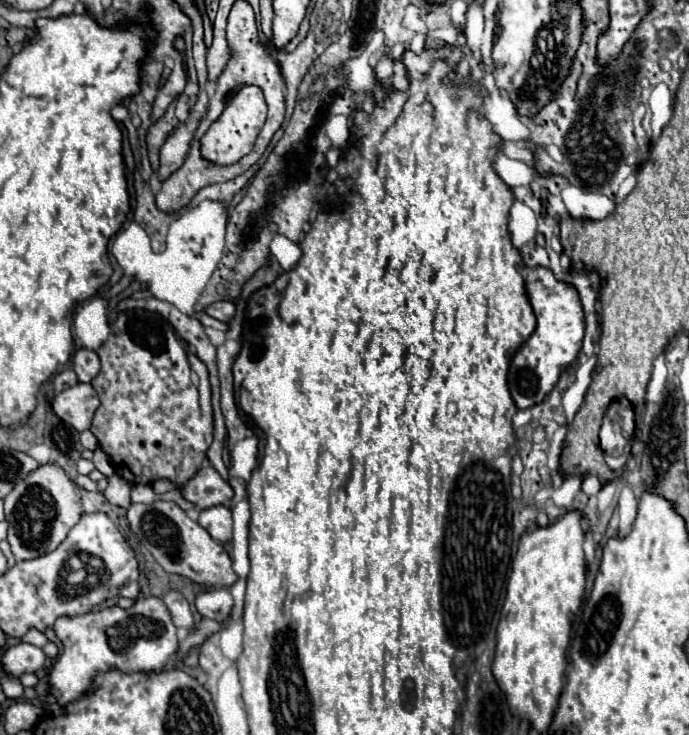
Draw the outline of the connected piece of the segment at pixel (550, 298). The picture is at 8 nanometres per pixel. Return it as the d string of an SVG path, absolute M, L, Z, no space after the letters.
M531 269L525 279L525 291L537 317L537 327L535 333L525 341L525 345L515 353L509 367L509 389L519 409L529 409L541 403L551 393L561 373L577 359L585 331L583 307L577 291L571 285L557 281L549 269Z

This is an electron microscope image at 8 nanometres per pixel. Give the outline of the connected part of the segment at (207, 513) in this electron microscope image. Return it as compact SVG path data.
M223 505L211 507L211 509L203 509L199 515L199 525L219 543L227 543L231 541L233 535L233 519L231 519L231 511Z

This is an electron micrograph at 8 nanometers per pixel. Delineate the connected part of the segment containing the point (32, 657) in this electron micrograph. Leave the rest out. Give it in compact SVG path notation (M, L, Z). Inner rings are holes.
M19 643L1 653L1 671L11 677L21 677L25 673L37 673L45 665L45 653L29 643Z

